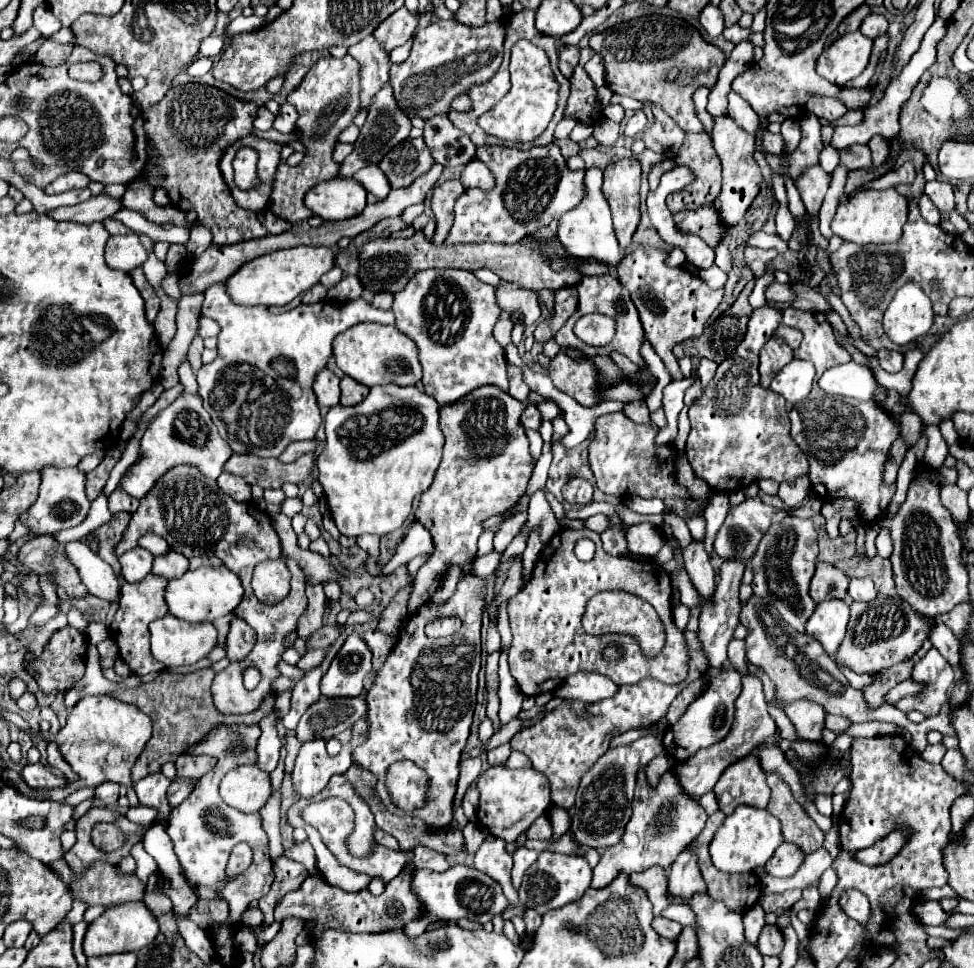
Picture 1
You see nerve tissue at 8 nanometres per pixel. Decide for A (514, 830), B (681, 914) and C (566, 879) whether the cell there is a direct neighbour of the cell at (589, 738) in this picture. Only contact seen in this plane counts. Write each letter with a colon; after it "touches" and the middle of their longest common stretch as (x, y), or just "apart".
A: touches (548, 782)
B: apart
C: apart

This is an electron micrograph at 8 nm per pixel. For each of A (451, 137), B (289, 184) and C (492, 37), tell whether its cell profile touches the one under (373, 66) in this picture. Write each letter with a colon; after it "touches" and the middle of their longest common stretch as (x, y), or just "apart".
A: apart
B: touches (361, 77)
C: touches (388, 72)

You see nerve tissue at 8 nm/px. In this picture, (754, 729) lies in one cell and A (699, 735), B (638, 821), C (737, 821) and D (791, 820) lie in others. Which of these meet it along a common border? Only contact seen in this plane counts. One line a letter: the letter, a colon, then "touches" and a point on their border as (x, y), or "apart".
A: touches (730, 729)
B: touches (680, 789)
C: apart
D: apart

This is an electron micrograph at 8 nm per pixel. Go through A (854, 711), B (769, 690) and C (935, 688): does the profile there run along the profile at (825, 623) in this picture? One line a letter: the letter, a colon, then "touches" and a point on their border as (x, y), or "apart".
A: touches (820, 644)
B: apart
C: apart

